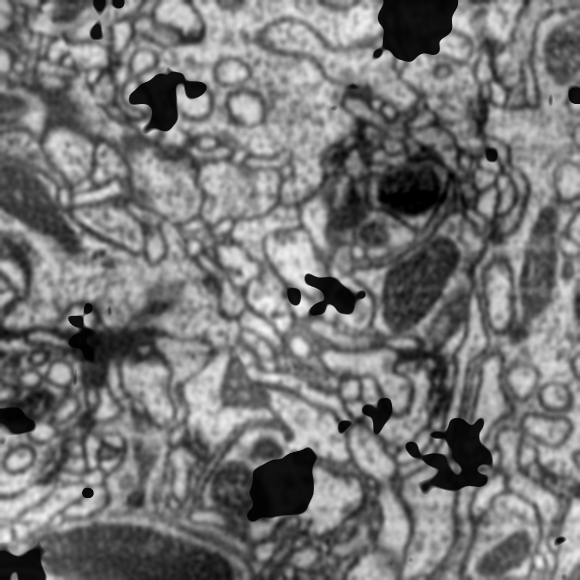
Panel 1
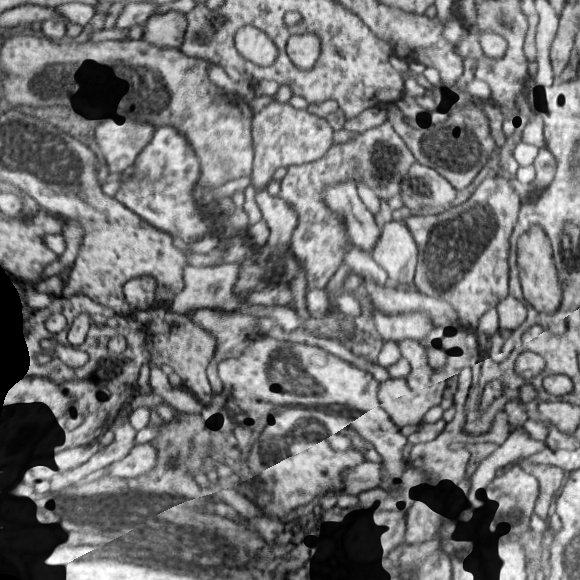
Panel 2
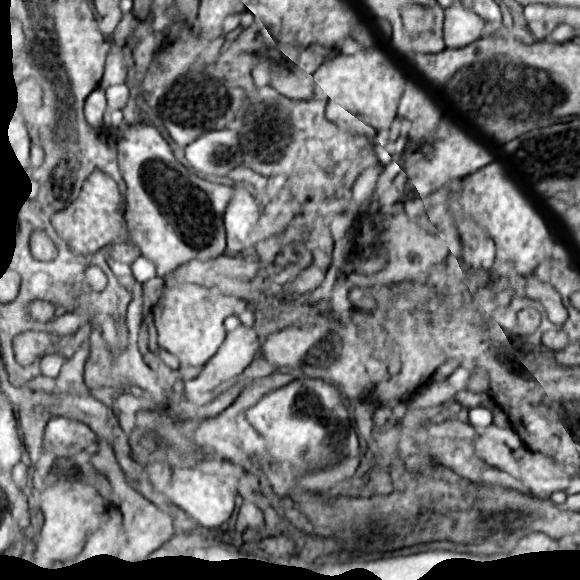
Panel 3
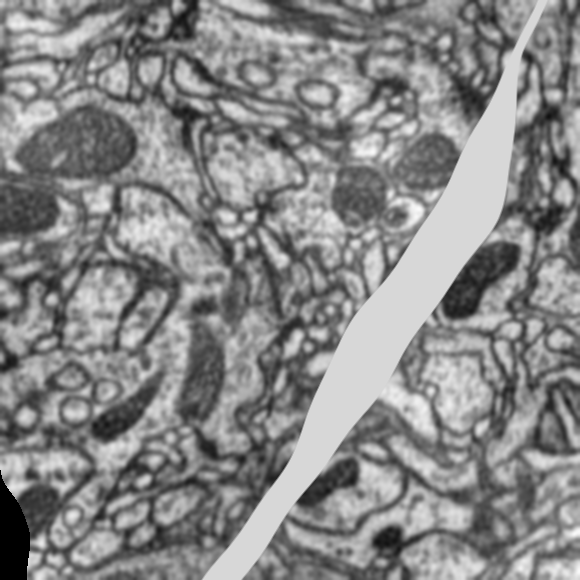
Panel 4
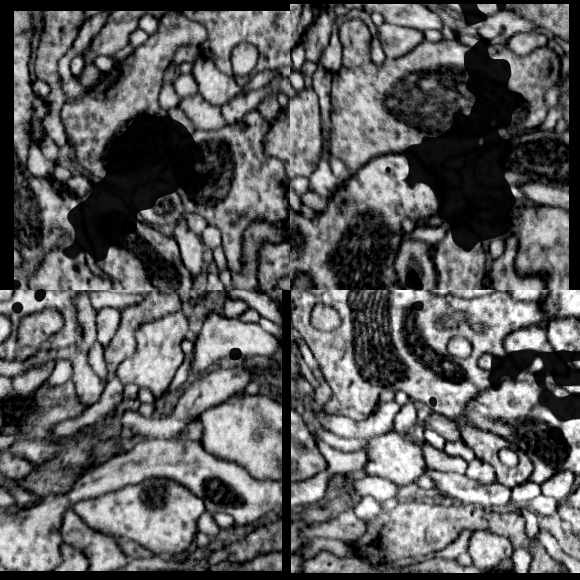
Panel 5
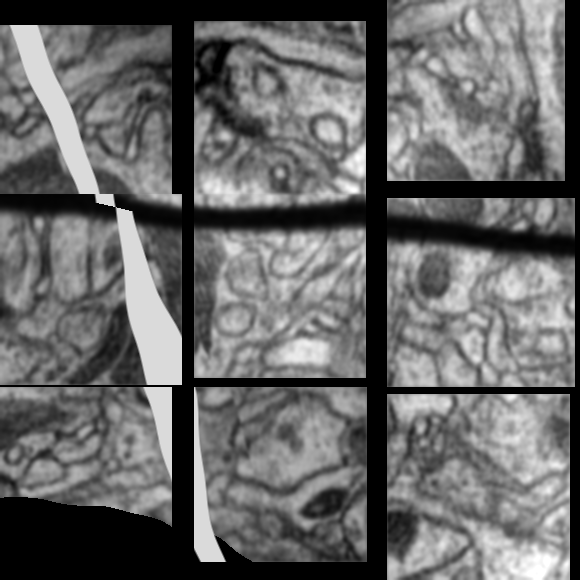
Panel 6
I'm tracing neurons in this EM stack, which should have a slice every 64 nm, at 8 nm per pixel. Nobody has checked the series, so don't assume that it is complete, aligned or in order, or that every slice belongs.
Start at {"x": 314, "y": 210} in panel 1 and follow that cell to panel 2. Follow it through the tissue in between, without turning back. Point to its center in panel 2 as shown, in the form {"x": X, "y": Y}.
{"x": 371, "y": 200}

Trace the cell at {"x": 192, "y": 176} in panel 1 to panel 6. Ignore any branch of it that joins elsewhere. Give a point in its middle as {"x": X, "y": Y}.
{"x": 51, "y": 180}

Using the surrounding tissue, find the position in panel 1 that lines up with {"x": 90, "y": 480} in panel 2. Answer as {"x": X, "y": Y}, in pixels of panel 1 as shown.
{"x": 61, "y": 520}

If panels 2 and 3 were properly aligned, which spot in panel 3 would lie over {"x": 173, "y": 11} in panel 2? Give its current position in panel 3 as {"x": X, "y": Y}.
{"x": 457, "y": 8}

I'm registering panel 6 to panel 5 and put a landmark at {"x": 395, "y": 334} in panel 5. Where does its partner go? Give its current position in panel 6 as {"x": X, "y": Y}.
{"x": 128, "y": 338}

